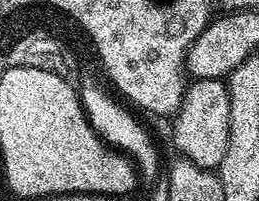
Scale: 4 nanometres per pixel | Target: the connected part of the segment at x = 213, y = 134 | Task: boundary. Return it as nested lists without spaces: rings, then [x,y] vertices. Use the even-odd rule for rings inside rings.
[[[209,78],[192,80],[171,122],[173,145],[179,151],[177,153],[193,161],[199,168],[216,170],[225,157],[229,141],[229,93],[226,82]]]

